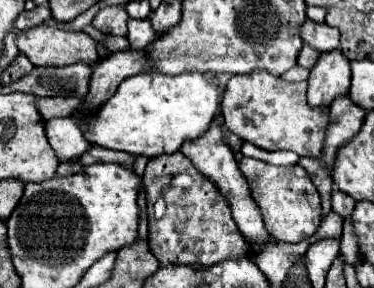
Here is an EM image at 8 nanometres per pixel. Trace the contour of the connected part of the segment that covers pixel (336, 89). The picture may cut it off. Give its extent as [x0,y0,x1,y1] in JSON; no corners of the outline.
[307,52,351,106]

